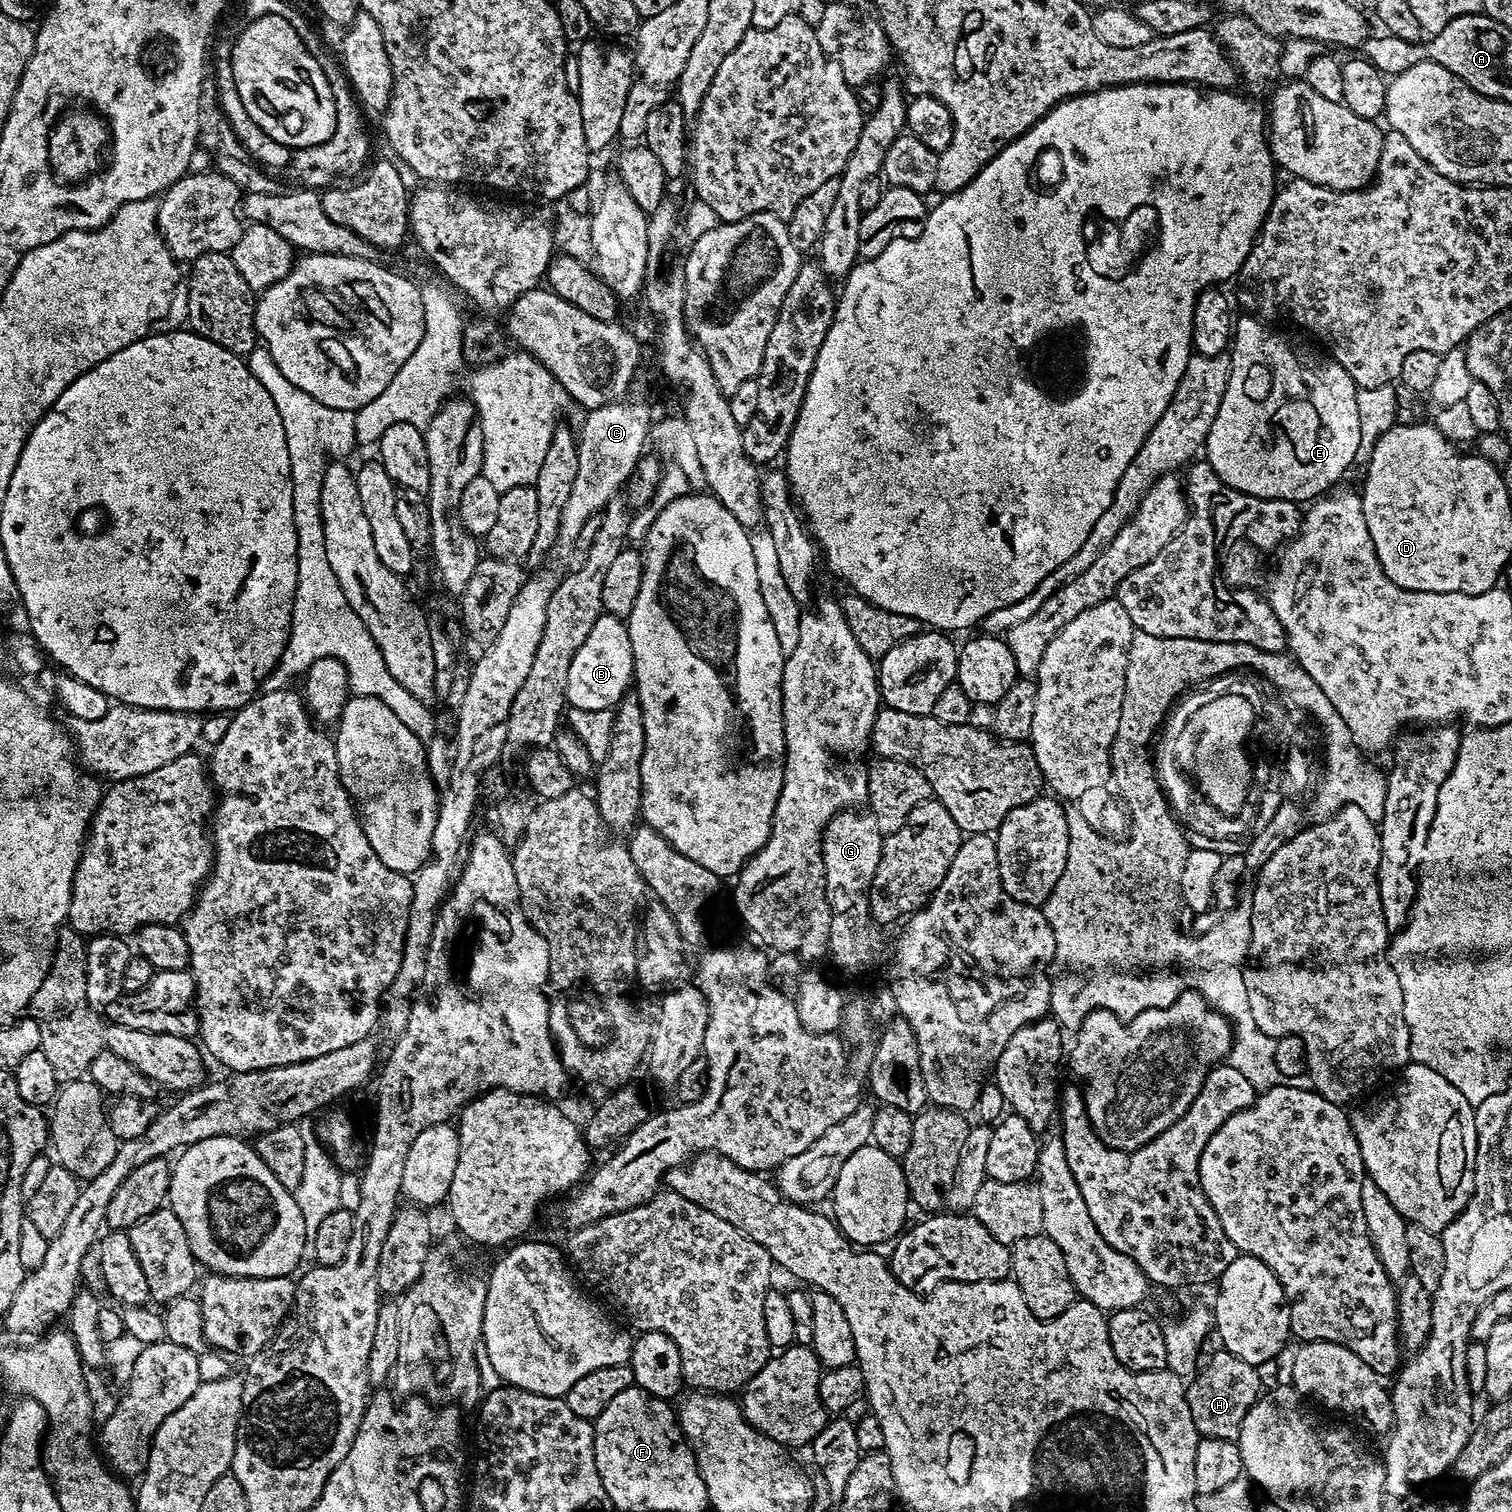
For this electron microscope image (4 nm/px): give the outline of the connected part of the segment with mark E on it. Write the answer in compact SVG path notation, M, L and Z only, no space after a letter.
M1244 314L1234 324L1230 345L1230 382L1222 394L1218 414L1208 431L1208 464L1235 492L1245 492L1267 500L1315 501L1344 476L1362 449L1358 422L1356 383L1337 360L1307 356L1299 352L1280 332L1271 332L1263 319Z

